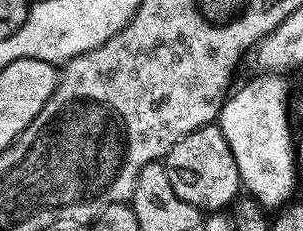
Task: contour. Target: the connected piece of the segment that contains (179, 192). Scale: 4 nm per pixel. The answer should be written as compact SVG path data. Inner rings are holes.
M220 125L204 126L179 140L163 159L169 189L178 203L198 206L204 212L221 212L232 207L243 187L235 156L223 136Z

